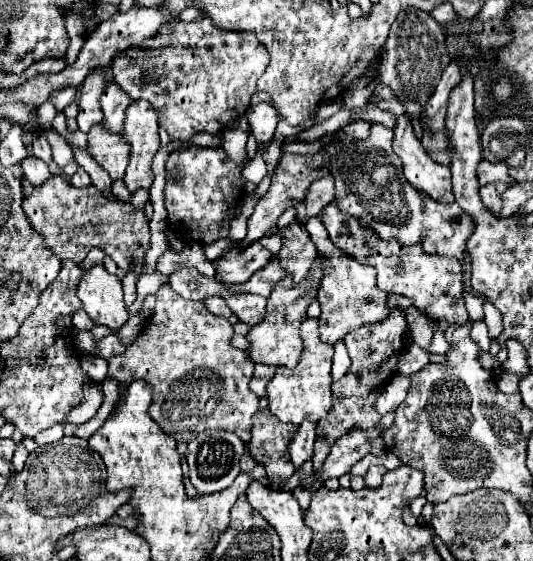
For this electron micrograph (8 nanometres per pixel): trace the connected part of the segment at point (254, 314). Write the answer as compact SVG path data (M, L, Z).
M237 294L227 298L227 306L231 312L239 318L239 322L245 322L247 326L255 326L265 318L265 304L267 300L257 294Z

